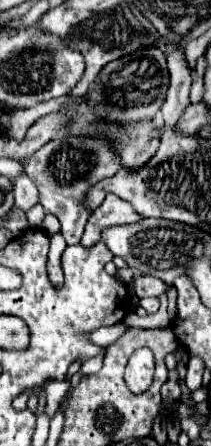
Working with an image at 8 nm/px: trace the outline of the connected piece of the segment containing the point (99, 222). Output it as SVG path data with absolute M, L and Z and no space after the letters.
M106 195L102 205L94 209L92 217L88 219L80 244L84 247L92 247L100 241L102 229L112 225L124 225L124 223L136 223L142 217L134 213L132 205L122 201L118 195Z

